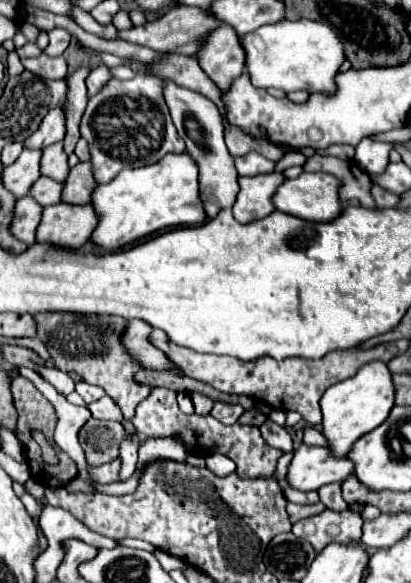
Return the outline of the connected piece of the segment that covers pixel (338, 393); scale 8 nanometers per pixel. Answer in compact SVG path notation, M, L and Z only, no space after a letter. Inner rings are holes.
M372 362L362 366L354 376L330 386L322 400L322 434L328 440L328 450L334 458L344 458L352 444L366 432L380 426L394 406L394 386L390 370L384 362Z

